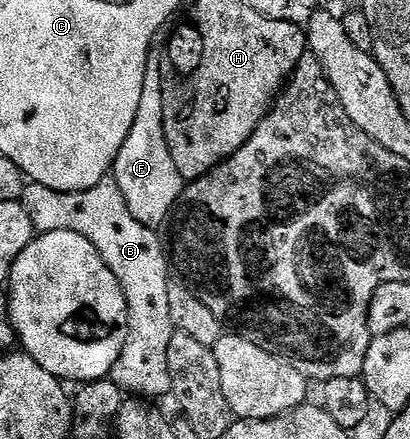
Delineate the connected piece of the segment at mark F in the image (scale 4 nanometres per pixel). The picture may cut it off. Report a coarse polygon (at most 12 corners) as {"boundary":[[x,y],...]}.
{"boundary":[[162,63],[145,69],[111,177],[139,224],[164,227],[187,185],[165,135]]}

